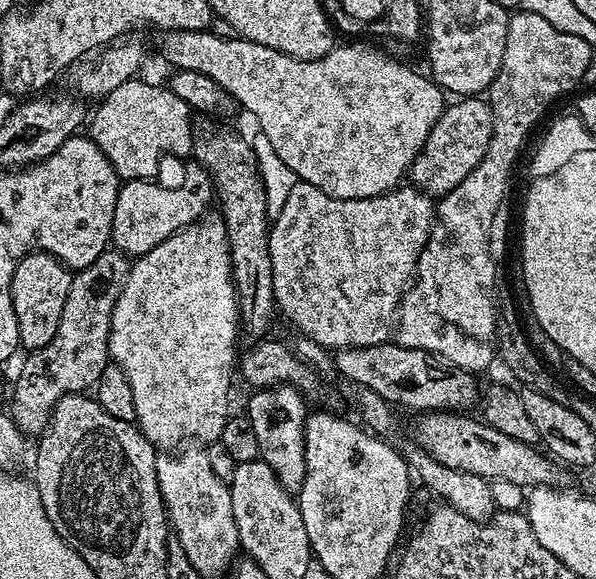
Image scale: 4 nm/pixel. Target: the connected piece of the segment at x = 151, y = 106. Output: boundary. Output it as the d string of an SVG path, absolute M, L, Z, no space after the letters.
M135 76L129 82L120 84L98 106L88 118L88 136L108 156L112 168L119 179L153 179L158 170L158 161L165 154L175 154L182 158L194 148L195 131L190 130L192 111L180 96L173 94L165 85L153 86L150 82L141 82Z

